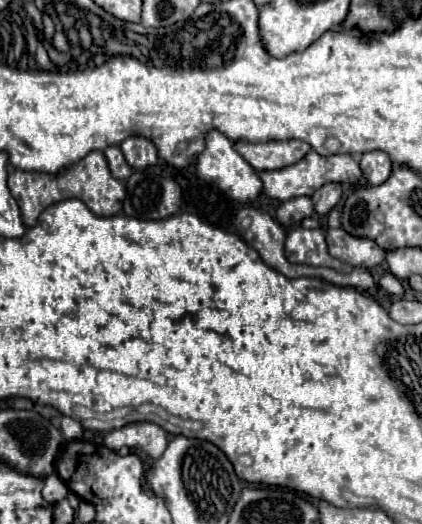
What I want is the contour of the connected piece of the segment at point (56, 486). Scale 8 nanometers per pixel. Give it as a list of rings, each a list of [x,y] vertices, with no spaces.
[[[54,474],[54,478],[46,478],[44,480],[44,488],[42,488],[42,498],[50,504],[58,502],[58,498],[64,498],[68,494],[66,484]]]

